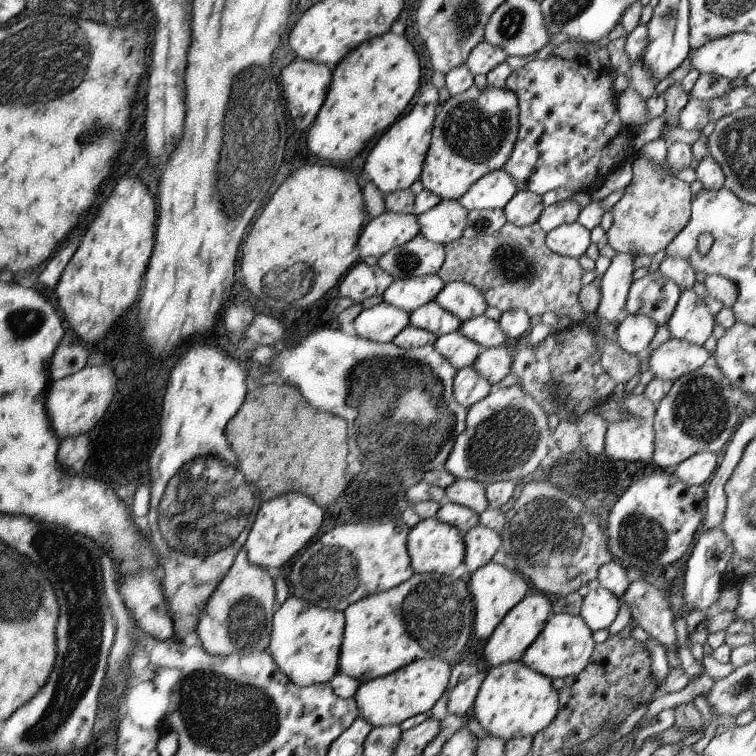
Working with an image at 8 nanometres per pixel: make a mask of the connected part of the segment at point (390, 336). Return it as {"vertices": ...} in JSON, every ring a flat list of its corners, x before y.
{"vertices":[[384,301,362,310,353,325,358,336,378,343,389,343,410,325,409,313]]}

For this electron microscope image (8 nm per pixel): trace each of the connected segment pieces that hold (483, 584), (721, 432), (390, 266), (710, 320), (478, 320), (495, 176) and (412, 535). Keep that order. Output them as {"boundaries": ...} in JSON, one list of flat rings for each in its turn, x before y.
{"boundaries":[[[490,561,486,566,471,573,468,588,474,602,473,636,486,642,508,611,512,610,526,596,528,582,518,570,512,571]],[[711,362,704,363,698,370,685,374,672,382,670,392,656,406,654,419,651,421,655,430,655,449,651,462,658,468,672,472,684,460,704,451,718,453,722,446,732,438,735,428,739,425,743,416,740,416,737,408,737,394,732,390,728,378,722,374,722,370]],[[422,233,381,256,377,265,394,280,437,275,445,259,445,245,429,241]],[[694,289,681,291,680,300,667,324,671,338,702,346,710,338,714,325,715,315]],[[485,315,476,316,464,321,459,328,460,334,472,340,483,349,509,343,507,336,501,331,498,321]],[[506,170,489,172,470,186,458,202,466,210,500,210,518,192,514,180]],[[437,517,421,519,409,528,407,549,414,573,432,573,451,575,464,560,465,544,461,532,455,527,440,522]]]}

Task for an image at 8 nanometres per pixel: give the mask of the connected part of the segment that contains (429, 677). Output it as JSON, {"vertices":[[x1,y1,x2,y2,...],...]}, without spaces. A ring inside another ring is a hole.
{"vertices":[[424,658,412,661,383,677,364,682,353,696,359,716,374,726,400,725,408,718,428,713,448,688,452,665,444,658]]}

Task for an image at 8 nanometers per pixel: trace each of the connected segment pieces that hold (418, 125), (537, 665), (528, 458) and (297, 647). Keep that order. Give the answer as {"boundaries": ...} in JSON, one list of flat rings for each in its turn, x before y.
{"boundaries":[[[438,89,422,90,412,110,408,114,404,113,384,134,381,134,366,154,363,166,365,179,372,181,384,195,410,189,410,186,419,180,430,148,436,106]],[[552,613,540,636,532,642,522,656,522,662,551,679,568,678,580,674,590,662,595,647,593,632,581,615]],[[520,385,492,389,486,398,482,398,467,409,466,428,456,437,454,448,445,460,444,467,456,479,472,479,478,482,495,483,513,481,515,484,528,474,532,474,553,446,554,435,548,426,549,413,536,402,533,395,520,390]],[[290,595,275,610,268,651,277,668,298,686,328,683,339,672,340,648,345,626,343,611,318,608]]]}

